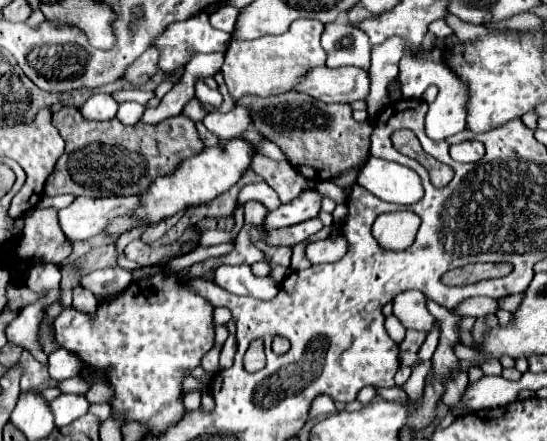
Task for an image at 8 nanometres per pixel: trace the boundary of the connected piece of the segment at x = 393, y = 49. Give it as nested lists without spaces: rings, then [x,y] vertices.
[[[393,36],[381,45],[373,47],[370,64],[370,93],[366,99],[366,111],[370,119],[374,119],[390,103],[386,87],[398,76],[398,63],[407,46],[406,40]]]

